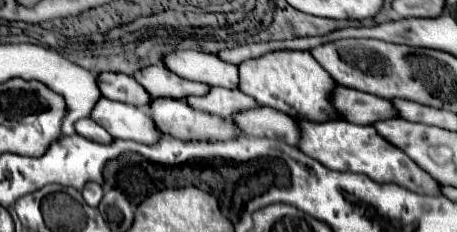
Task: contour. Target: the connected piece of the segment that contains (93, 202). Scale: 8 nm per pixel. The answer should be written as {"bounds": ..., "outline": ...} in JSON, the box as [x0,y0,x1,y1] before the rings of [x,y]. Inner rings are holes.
{"bounds":[83,182,103,206],"outline":[[[87,182],[85,188],[83,188],[83,198],[89,206],[97,206],[101,202],[101,196],[103,196],[103,188],[95,182]]]}

